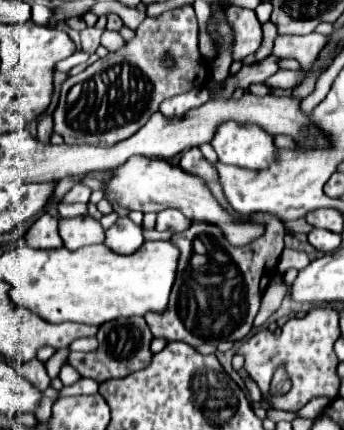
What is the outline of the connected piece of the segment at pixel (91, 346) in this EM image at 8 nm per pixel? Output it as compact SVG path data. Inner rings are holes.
M89 337L89 339L77 339L71 343L71 351L95 351L99 346L99 343L95 337Z

